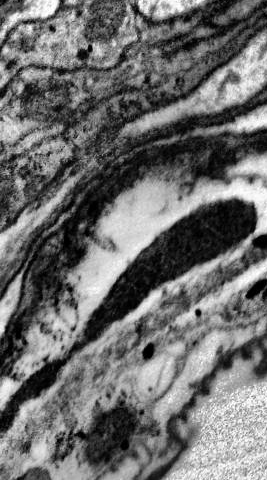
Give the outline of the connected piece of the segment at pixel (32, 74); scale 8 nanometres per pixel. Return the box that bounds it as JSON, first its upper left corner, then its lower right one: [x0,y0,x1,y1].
[18,66,58,84]

